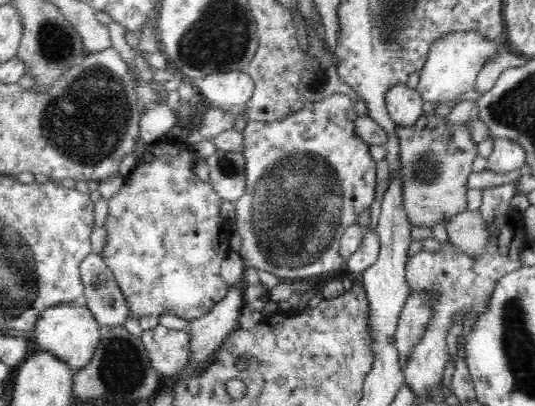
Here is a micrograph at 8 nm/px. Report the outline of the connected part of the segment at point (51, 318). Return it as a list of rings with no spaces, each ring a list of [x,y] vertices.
[[[83,301],[69,302],[43,310],[30,336],[39,343],[41,350],[63,360],[74,373],[83,370],[93,358],[101,338],[99,323]]]

